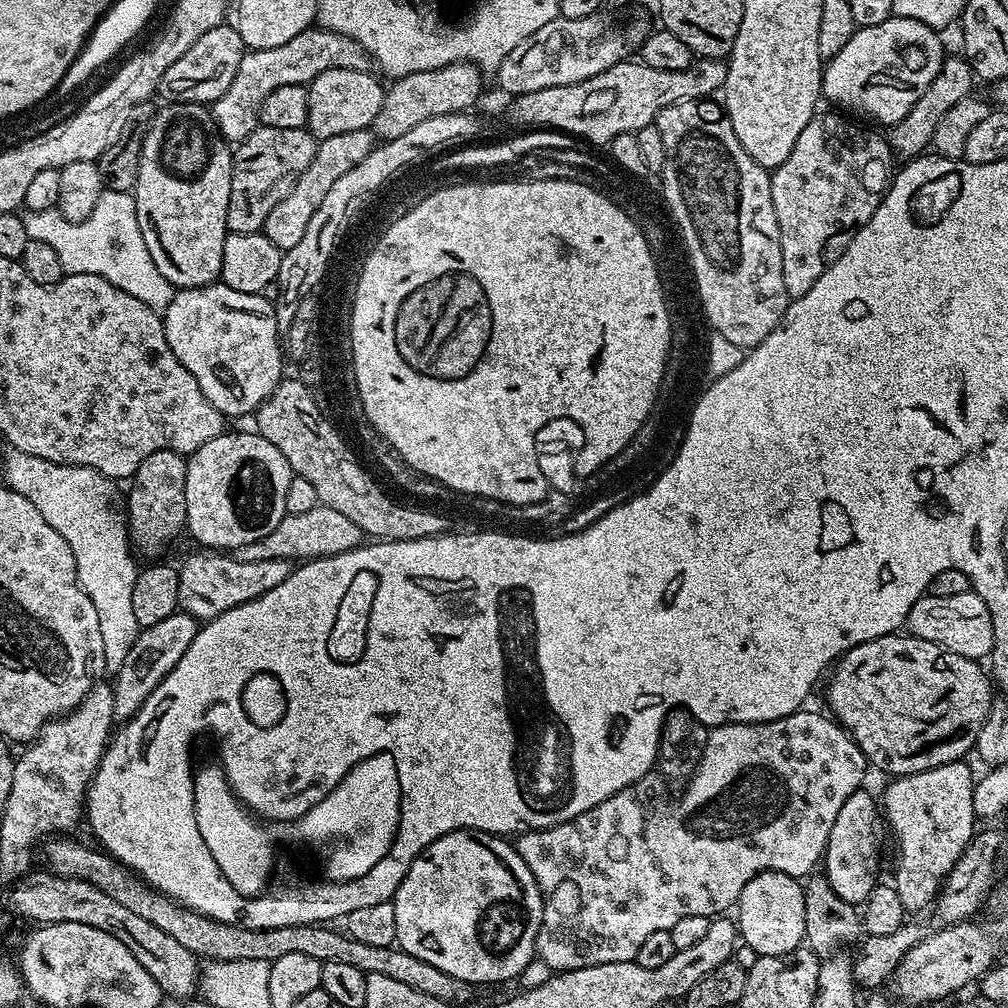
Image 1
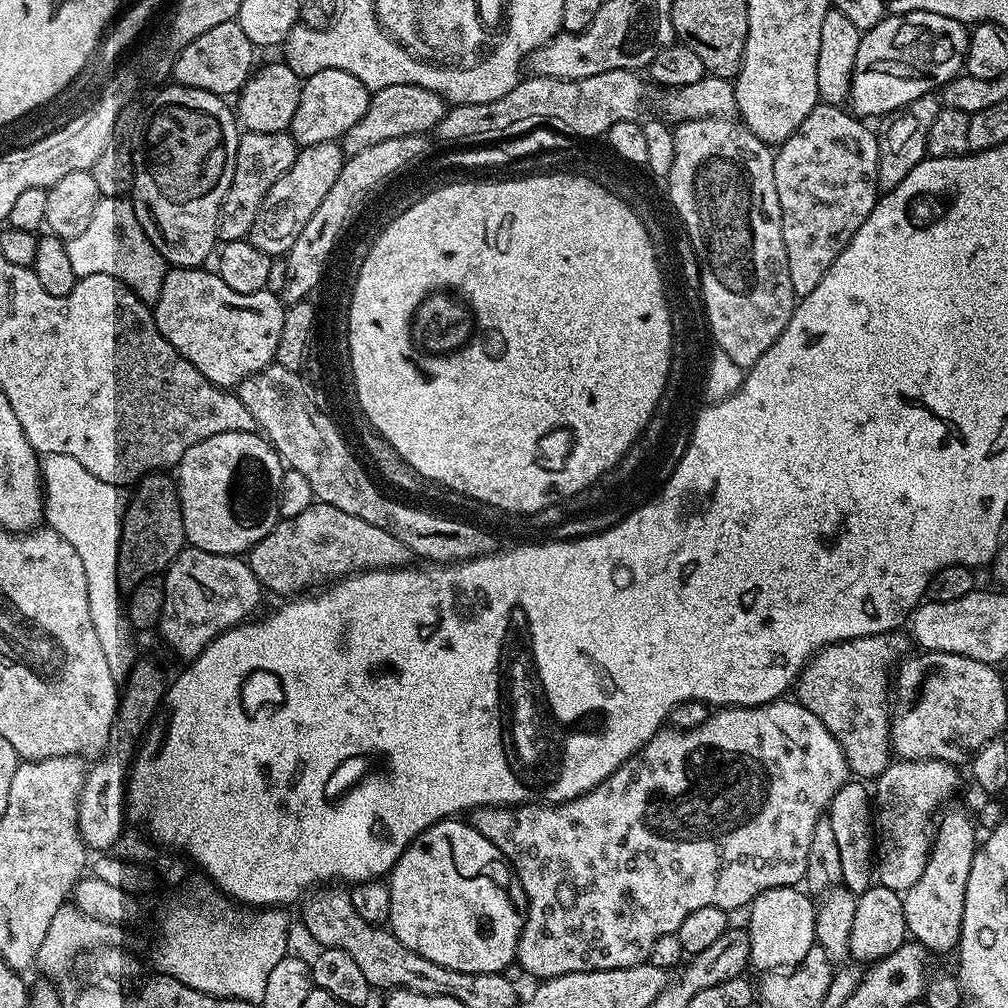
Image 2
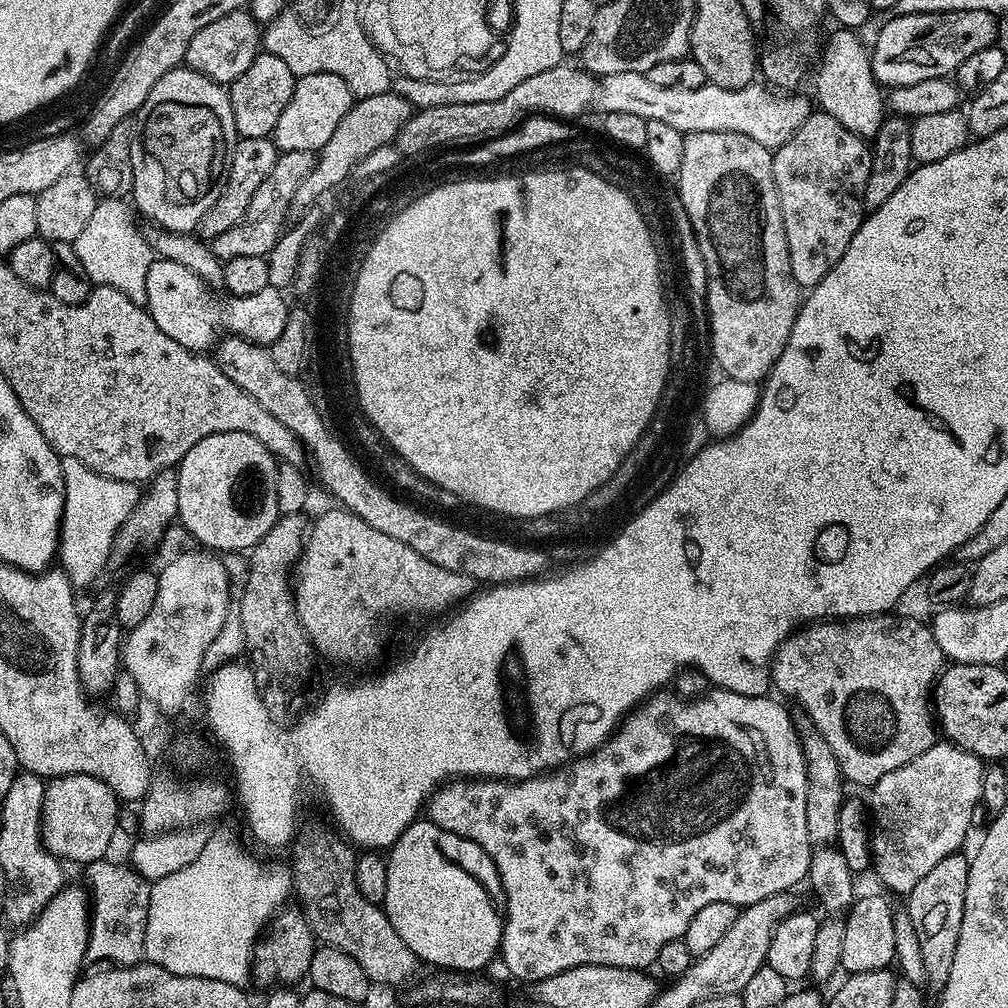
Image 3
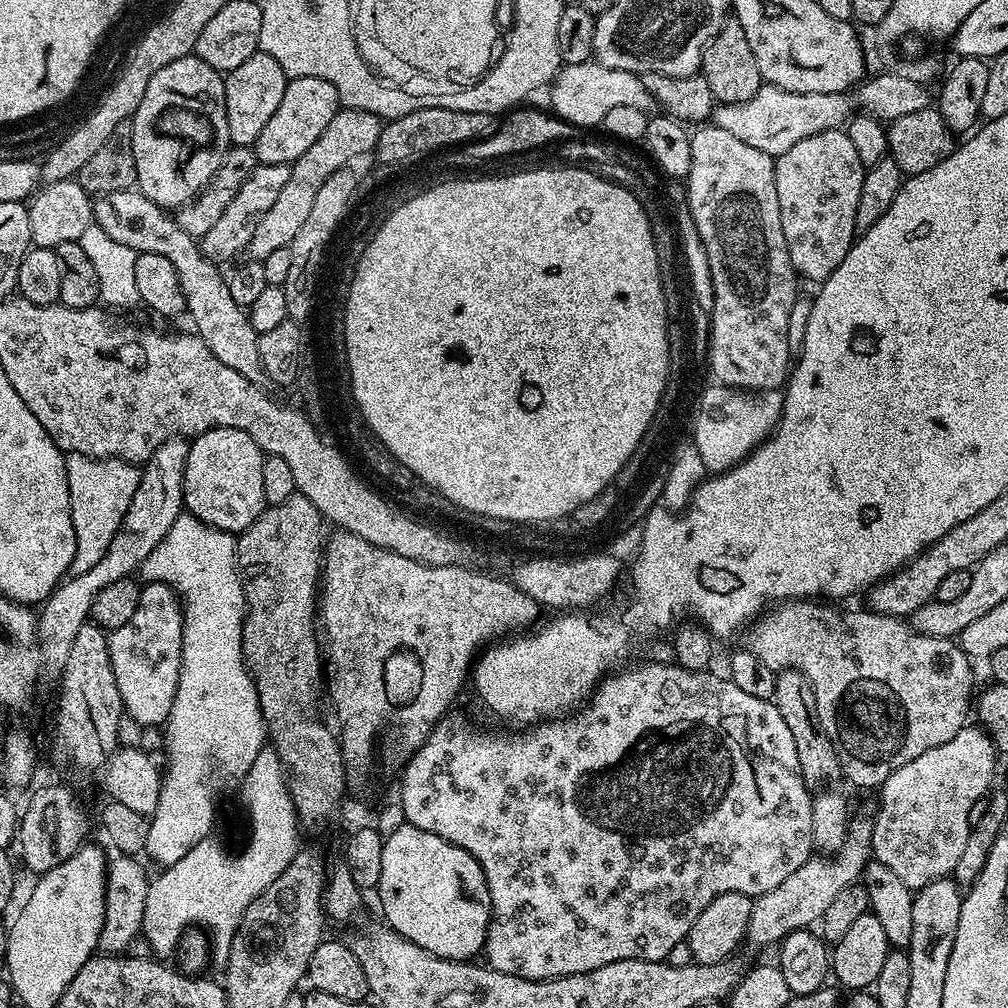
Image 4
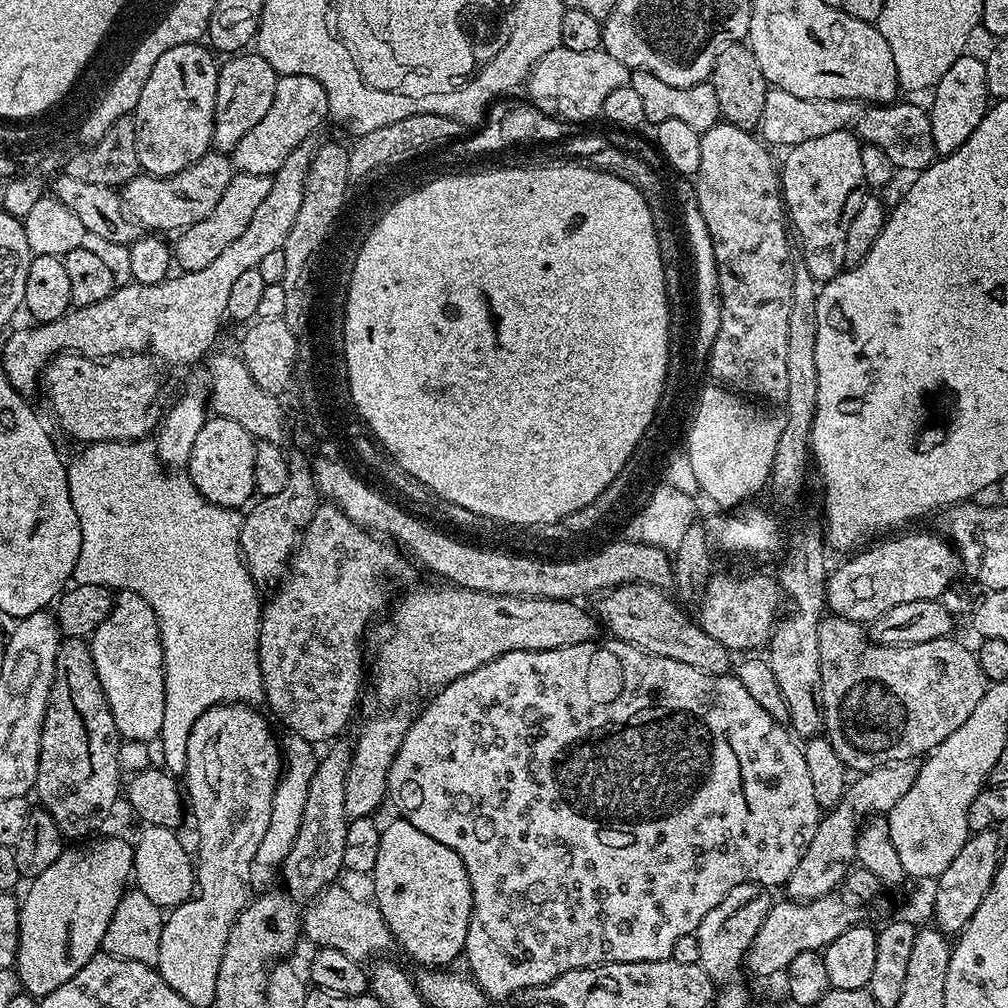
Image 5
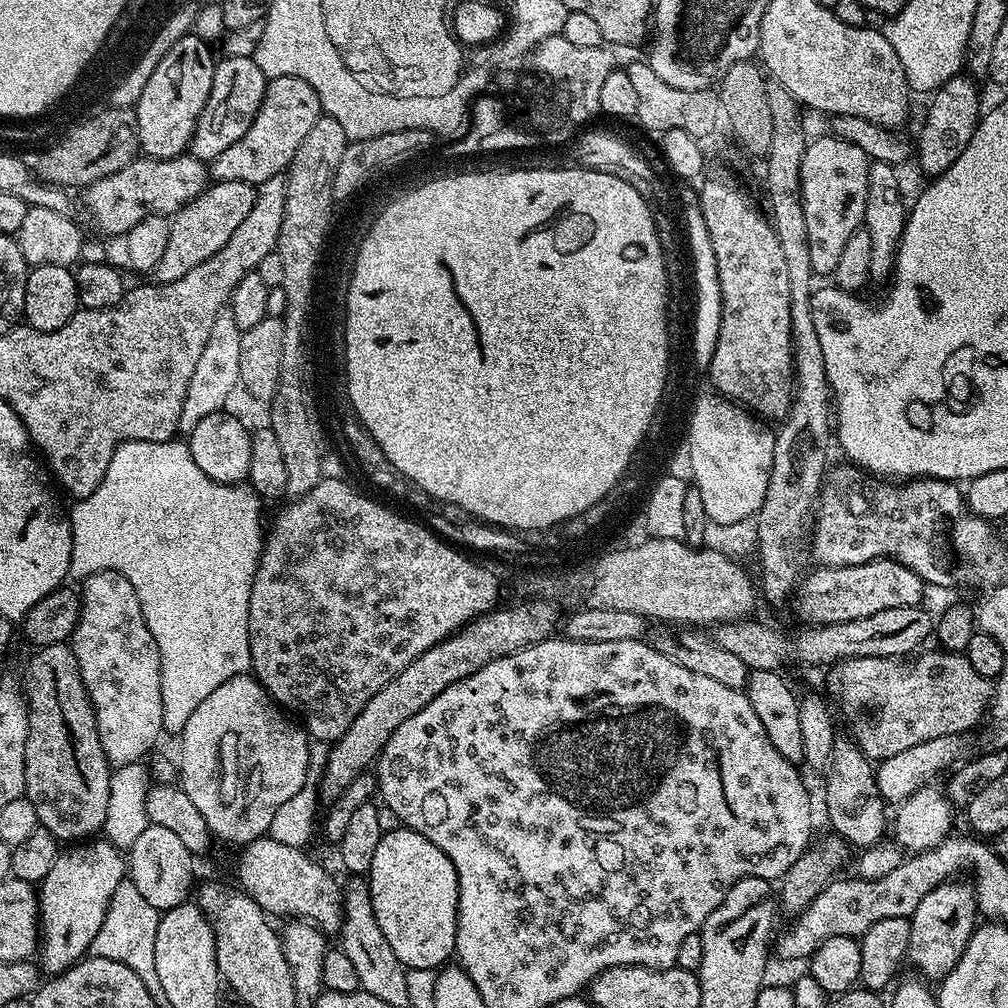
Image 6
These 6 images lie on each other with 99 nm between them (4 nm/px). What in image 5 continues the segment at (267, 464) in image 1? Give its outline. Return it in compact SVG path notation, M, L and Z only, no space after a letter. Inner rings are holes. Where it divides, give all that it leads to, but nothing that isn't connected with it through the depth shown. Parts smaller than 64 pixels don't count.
M213 415L204 423L202 430L198 430L194 451L191 452L186 465L186 474L192 479L196 489L204 495L205 500L223 508L243 509L256 492L254 486L256 446L257 441L246 430L242 430L238 422L230 422L230 418Z

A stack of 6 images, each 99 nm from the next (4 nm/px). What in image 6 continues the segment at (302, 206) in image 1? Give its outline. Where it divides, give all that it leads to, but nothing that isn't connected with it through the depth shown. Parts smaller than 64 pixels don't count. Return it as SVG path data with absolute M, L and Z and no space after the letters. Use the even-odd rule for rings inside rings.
M221 180L209 183L204 193L194 198L189 204L180 209L171 217L168 229L170 238L166 242L166 254L162 254L162 262L158 262L154 273L155 283L178 282L178 278L190 274L194 266L202 266L226 242L230 242L230 234L242 226L246 214L254 210L256 188L246 182L222 182Z

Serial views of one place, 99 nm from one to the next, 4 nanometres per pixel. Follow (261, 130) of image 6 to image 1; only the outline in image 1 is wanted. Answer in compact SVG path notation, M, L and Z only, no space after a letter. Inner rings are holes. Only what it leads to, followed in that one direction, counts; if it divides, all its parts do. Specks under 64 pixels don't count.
M326 70L307 85L308 123L306 127L317 141L334 138L334 134L346 134L350 130L371 129L374 118L378 118L378 110L382 110L386 91L385 85L380 85L372 75L371 71Z

